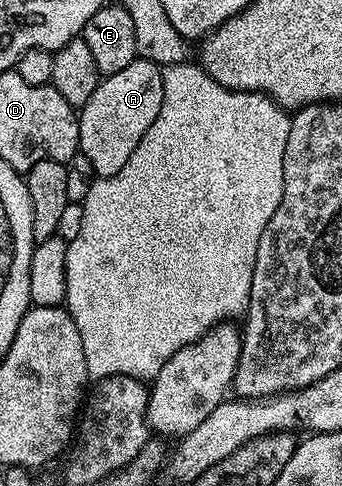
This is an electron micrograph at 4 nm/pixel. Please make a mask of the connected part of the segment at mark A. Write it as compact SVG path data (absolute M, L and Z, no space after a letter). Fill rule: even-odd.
M137 58L121 71L104 76L94 94L79 110L80 154L89 161L97 177L110 177L124 163L143 139L147 128L158 118L163 103L163 71L151 60Z

